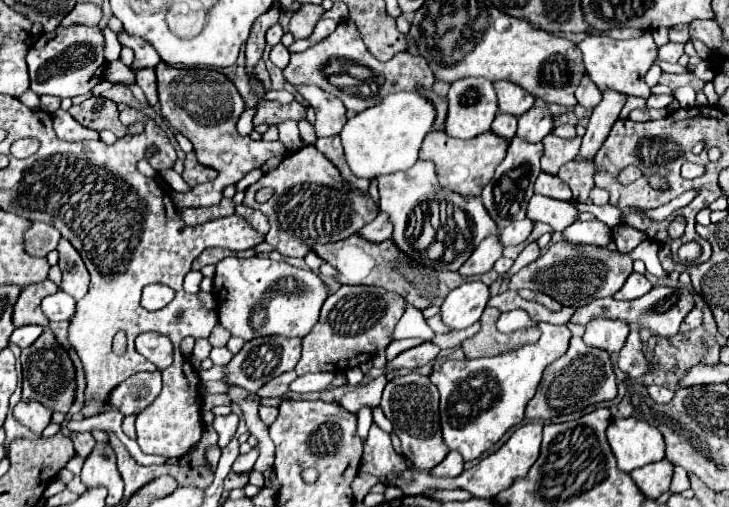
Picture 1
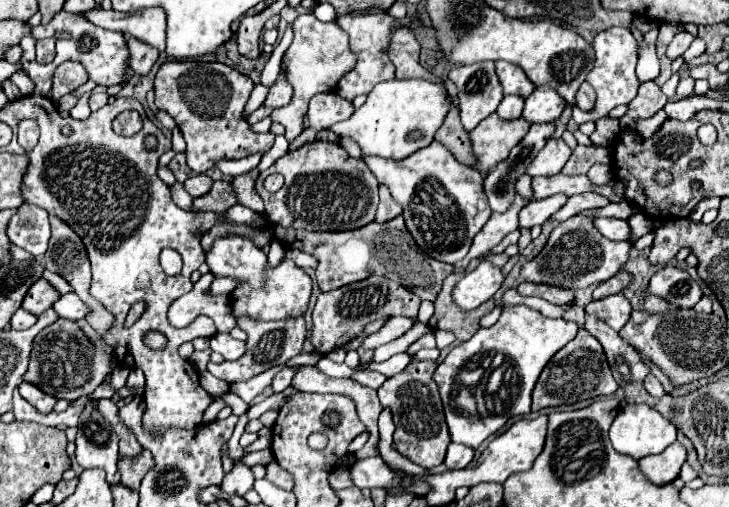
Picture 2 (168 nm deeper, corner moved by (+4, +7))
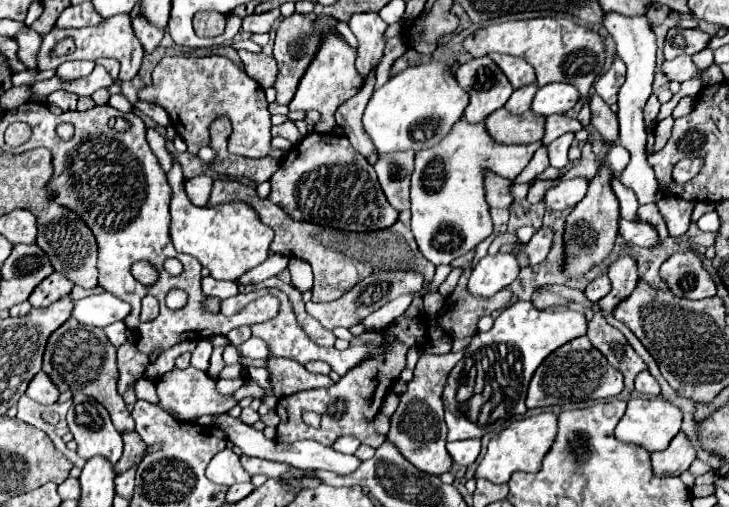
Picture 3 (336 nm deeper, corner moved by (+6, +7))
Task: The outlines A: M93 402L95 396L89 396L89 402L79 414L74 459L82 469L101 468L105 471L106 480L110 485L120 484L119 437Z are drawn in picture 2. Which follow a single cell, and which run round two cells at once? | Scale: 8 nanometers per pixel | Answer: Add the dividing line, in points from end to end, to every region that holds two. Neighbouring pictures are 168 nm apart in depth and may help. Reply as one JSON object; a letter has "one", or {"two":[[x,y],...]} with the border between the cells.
{"A":"one"}

